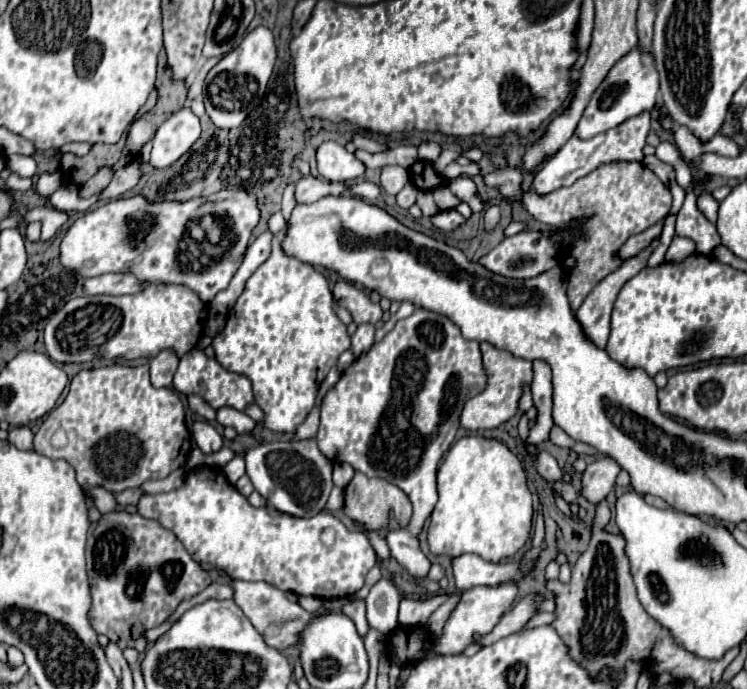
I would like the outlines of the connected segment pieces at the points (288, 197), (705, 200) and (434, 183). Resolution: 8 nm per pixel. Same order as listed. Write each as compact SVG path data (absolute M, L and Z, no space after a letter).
M292 181L292 183L284 189L284 195L282 195L282 213L284 213L284 217L286 217L286 219L290 217L290 211L292 211L292 209L294 209L294 205L296 205L294 187L296 187L296 181Z
M702 193L698 197L698 209L704 213L711 223L716 223L716 211L718 211L718 201L712 199L710 193Z
M422 161L414 163L410 167L410 175L412 175L414 185L418 189L434 189L434 187L438 187L442 183L442 179L436 175L436 171L432 169L430 163L422 163Z

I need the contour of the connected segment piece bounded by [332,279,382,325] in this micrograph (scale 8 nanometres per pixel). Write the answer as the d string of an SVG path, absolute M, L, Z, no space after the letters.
M342 279L334 285L332 293L334 293L336 303L352 313L354 323L358 323L358 325L378 323L382 319L382 307L378 303L372 303L368 293L362 287Z

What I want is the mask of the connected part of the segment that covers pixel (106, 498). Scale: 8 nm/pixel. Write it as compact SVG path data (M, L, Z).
M96 489L94 495L96 495L94 503L96 503L96 509L98 509L100 513L112 513L112 511L116 511L116 497L114 497L110 491Z

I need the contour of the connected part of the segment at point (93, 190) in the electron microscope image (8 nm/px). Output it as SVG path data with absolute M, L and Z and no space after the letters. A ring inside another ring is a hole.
M110 167L100 169L90 181L86 181L86 183L80 187L80 197L90 197L90 195L100 193L102 189L108 187L110 181L112 181L112 169L110 169Z

